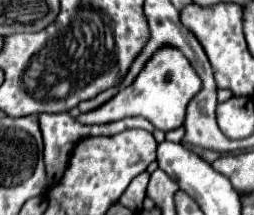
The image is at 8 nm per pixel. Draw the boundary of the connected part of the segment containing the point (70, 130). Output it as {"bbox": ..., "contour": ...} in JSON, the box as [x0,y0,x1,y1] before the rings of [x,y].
{"bbox":[39,113,155,185],"contour":[[[41,113],[39,115],[39,127],[41,127],[41,133],[43,133],[43,143],[45,143],[45,167],[47,167],[49,185],[55,185],[57,177],[61,177],[61,173],[65,171],[65,165],[69,163],[69,153],[73,151],[73,145],[79,139],[95,137],[95,135],[115,135],[115,133],[121,133],[125,129],[155,131],[151,121],[147,121],[145,117],[125,117],[121,121],[113,121],[113,123],[105,123],[105,125],[81,125],[69,113]]]}

